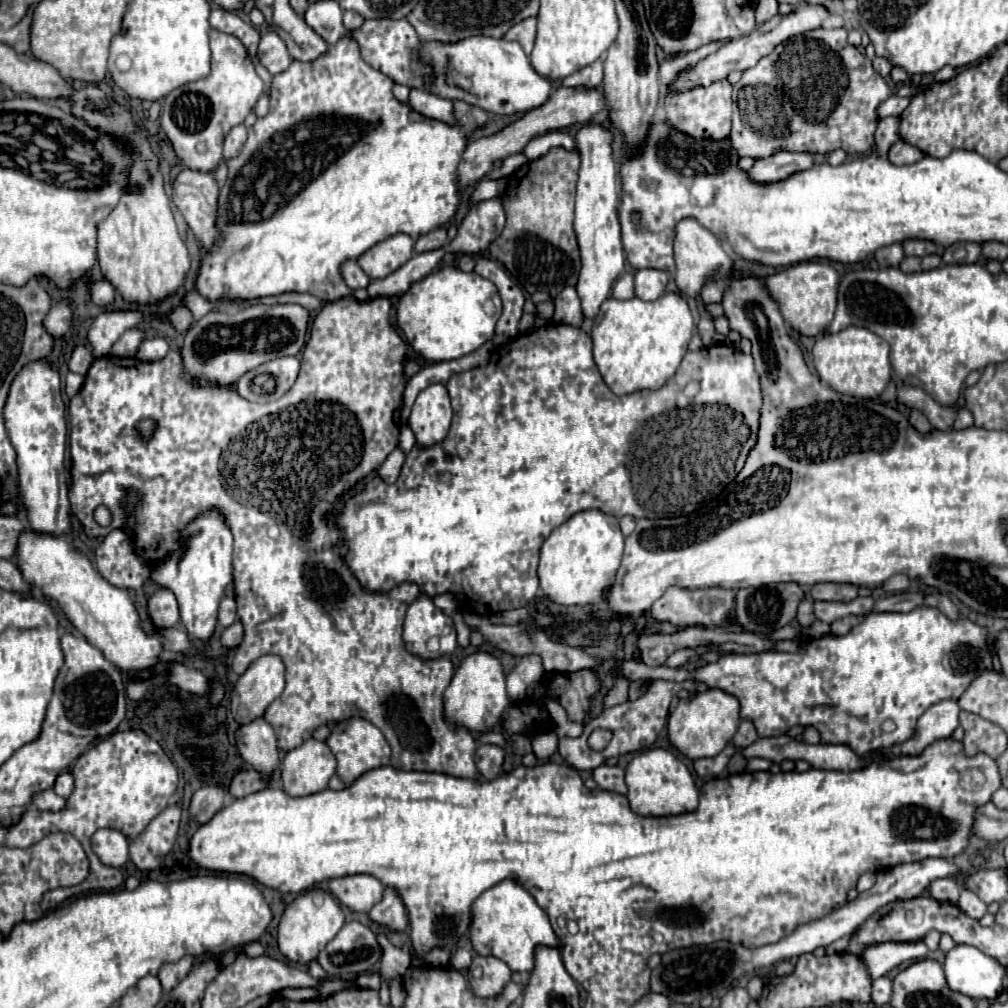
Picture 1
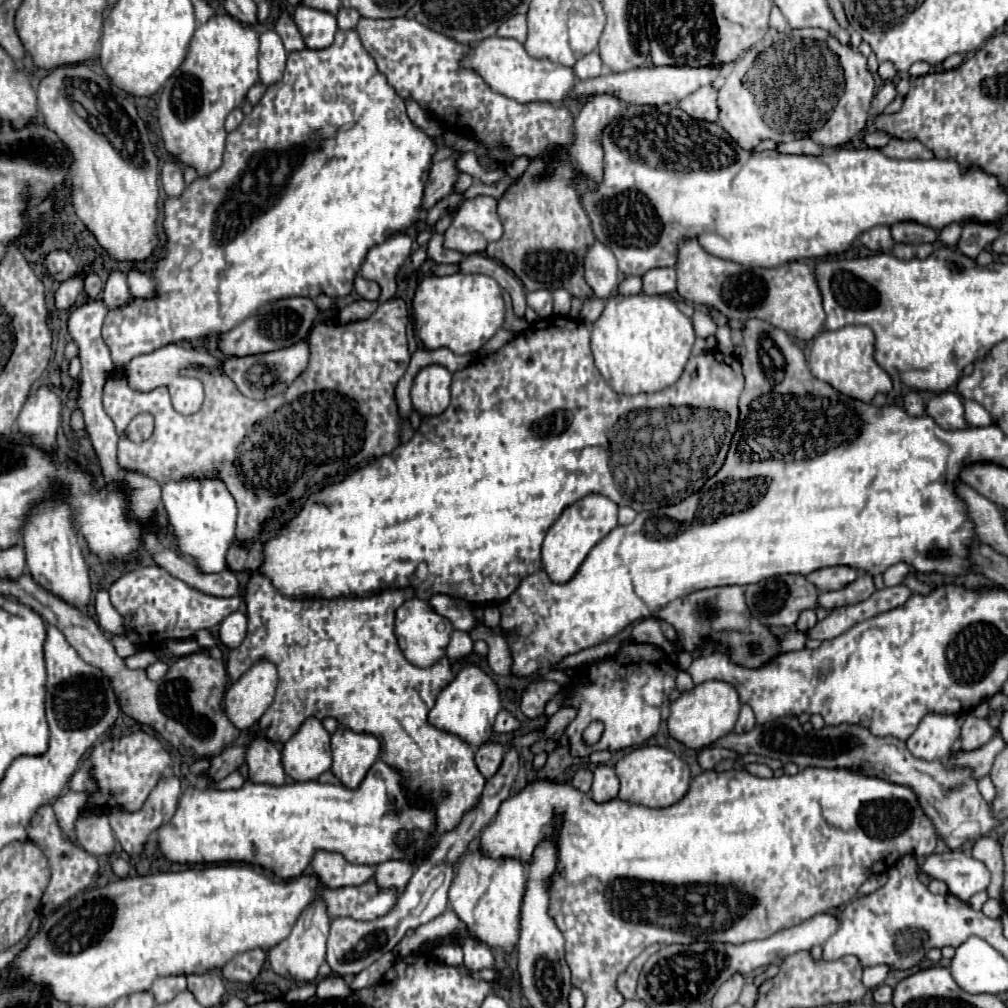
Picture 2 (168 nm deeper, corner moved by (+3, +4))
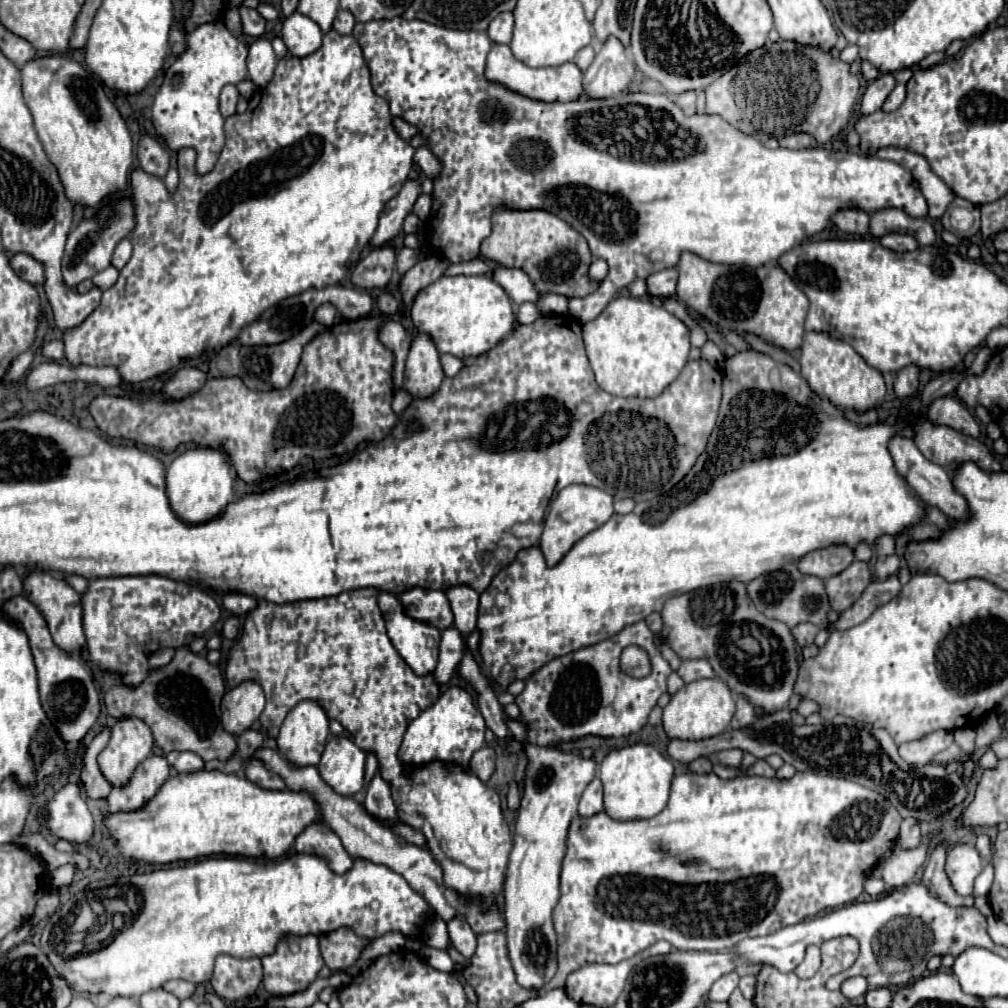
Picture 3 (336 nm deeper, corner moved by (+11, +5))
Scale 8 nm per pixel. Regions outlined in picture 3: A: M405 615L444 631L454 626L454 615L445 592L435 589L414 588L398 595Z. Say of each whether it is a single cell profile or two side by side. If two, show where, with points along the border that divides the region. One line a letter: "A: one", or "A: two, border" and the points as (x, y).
A: one

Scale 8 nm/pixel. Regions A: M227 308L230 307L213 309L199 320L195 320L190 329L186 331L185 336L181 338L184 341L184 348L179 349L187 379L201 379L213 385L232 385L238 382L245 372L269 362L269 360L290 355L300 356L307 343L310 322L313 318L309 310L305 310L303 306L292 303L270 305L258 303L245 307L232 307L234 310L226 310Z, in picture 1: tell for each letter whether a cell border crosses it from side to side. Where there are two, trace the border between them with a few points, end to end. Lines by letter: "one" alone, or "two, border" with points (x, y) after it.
A: one

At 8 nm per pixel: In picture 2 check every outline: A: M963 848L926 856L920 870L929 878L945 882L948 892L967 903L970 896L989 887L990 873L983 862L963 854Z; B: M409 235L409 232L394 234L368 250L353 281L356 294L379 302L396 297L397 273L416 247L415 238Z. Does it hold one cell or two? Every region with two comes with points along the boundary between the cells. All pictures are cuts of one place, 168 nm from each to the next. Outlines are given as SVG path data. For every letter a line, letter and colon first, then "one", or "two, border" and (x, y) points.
A: one
B: two, border (359, 274), (366, 279), (373, 280), (379, 286), (379, 300)

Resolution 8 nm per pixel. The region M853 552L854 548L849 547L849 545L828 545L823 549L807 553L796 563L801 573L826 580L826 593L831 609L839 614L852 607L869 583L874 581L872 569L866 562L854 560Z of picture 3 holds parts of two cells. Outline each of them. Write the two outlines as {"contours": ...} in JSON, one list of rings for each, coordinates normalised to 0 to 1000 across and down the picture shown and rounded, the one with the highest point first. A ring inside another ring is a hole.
{"contours":[[[[827,540],[803,548],[791,558],[791,563],[799,570],[821,575],[840,564],[846,553],[847,544],[838,540]]],[[[847,556],[835,568],[819,575],[819,588],[824,604],[832,609],[850,596],[862,578],[865,578],[866,566],[859,558]]]]}

